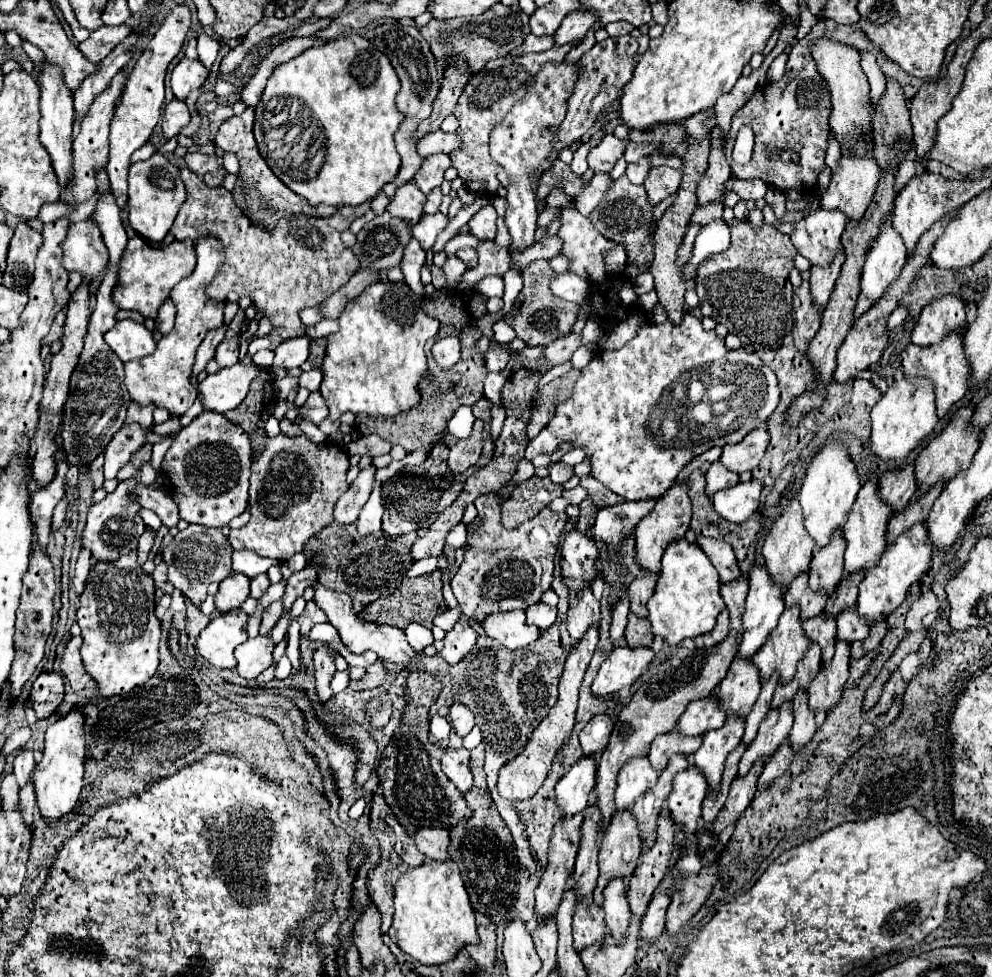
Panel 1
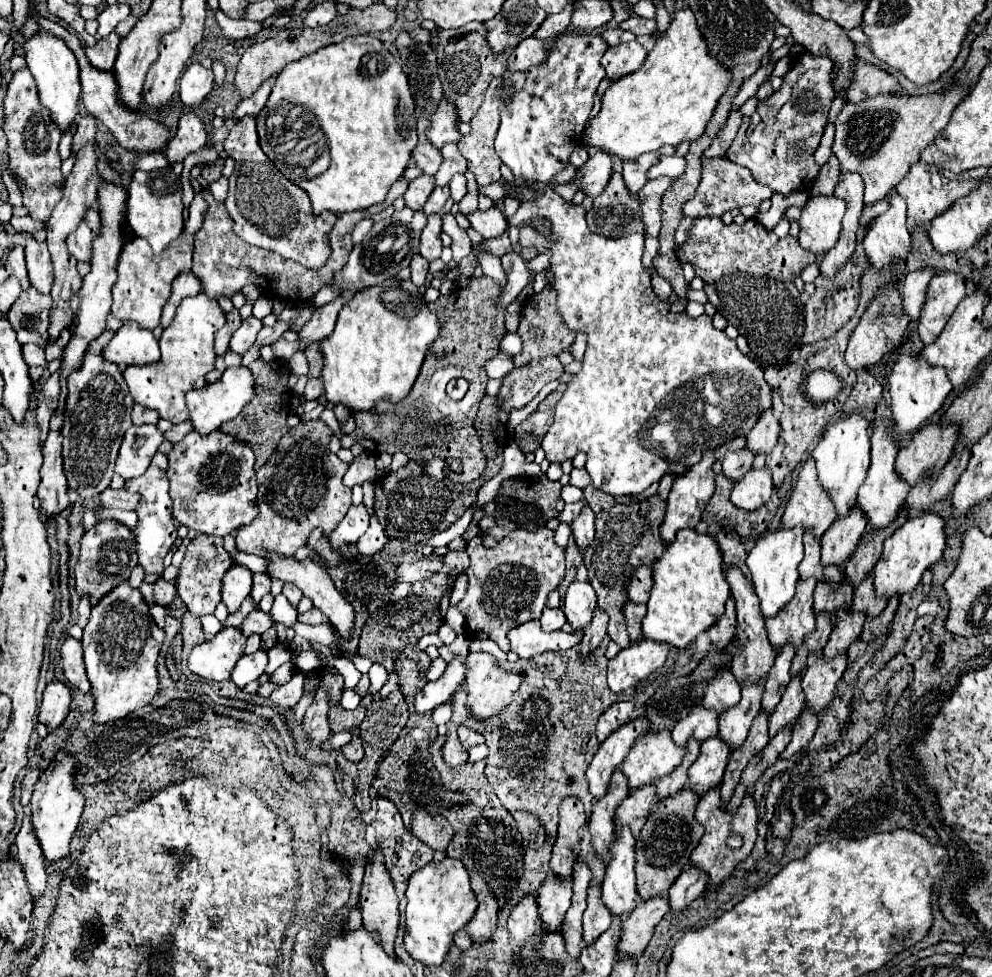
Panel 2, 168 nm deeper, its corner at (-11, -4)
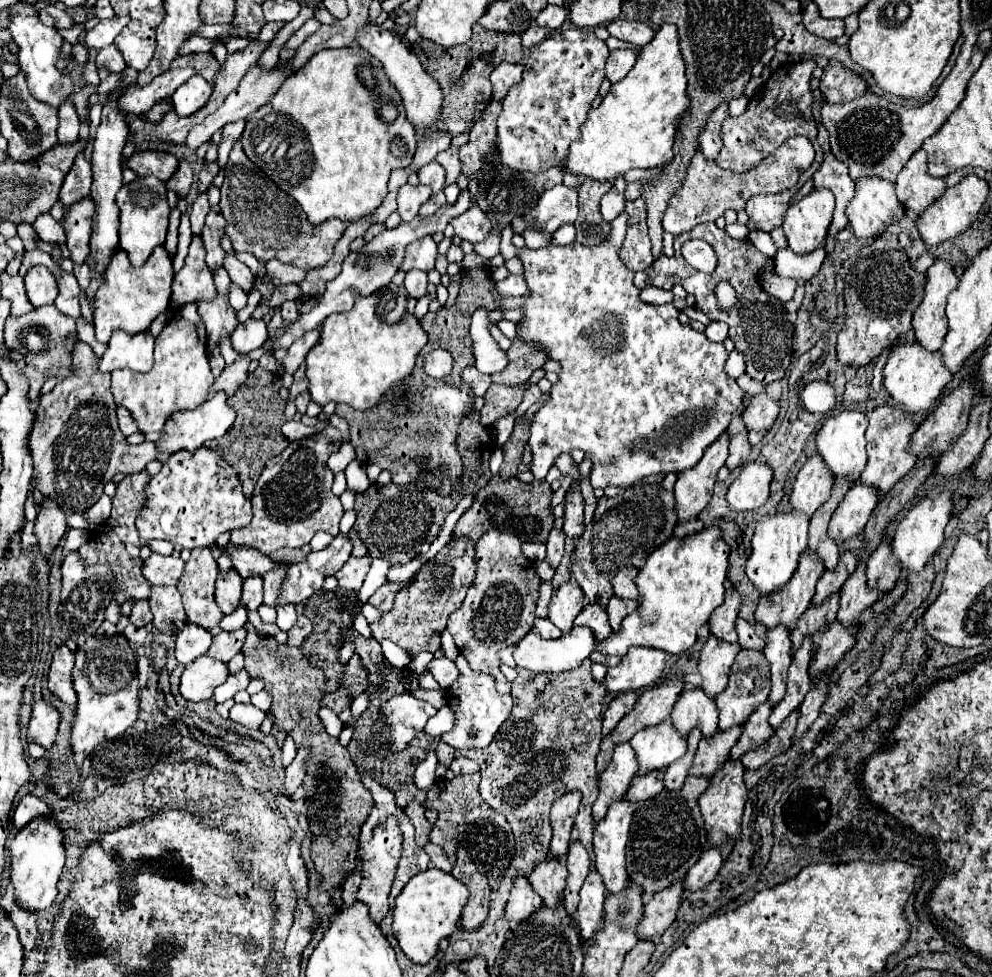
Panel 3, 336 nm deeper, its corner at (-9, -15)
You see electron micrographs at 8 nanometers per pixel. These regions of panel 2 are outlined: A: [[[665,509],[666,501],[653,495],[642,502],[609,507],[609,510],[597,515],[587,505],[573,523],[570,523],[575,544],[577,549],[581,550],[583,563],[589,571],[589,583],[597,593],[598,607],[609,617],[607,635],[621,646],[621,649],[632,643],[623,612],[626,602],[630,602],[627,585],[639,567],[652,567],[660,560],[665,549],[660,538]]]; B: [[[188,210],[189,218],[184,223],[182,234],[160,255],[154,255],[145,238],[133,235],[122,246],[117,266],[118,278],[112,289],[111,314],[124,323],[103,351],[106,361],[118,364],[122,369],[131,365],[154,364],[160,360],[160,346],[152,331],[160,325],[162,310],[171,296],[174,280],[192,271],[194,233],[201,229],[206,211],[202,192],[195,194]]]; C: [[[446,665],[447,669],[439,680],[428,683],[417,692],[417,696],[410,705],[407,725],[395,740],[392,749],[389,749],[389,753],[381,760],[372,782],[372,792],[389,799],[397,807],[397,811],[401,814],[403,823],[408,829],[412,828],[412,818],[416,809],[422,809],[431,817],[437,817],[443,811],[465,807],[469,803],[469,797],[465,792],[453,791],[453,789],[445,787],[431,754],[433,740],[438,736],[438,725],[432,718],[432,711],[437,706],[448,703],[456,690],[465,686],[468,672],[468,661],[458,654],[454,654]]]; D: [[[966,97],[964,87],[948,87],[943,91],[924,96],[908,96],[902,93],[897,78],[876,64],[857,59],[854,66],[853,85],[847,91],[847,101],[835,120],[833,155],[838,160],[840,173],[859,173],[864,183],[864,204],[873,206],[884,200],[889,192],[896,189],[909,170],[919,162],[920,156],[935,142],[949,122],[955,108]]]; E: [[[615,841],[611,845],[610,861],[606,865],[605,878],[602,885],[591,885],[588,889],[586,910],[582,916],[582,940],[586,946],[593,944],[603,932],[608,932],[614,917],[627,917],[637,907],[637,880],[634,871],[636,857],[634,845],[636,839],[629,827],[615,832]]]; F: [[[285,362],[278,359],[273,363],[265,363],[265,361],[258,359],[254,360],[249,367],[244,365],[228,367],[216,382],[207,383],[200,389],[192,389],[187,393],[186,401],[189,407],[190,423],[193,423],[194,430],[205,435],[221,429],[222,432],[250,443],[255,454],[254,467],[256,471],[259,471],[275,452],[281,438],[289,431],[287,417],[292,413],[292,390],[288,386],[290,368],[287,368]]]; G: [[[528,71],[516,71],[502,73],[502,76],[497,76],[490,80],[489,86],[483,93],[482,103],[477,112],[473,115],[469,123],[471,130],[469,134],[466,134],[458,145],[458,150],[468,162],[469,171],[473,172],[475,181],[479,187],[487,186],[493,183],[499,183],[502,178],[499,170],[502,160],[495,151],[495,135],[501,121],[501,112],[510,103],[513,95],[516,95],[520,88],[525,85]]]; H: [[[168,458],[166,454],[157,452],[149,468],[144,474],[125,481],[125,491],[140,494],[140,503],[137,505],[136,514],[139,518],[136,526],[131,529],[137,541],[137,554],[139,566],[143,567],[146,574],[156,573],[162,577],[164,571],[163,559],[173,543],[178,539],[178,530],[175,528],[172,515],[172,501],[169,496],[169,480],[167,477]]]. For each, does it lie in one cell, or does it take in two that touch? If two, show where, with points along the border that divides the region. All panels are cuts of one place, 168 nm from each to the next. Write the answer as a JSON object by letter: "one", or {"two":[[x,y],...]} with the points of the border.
{"A":{"two":[[596,515],[594,517],[593,539],[584,550],[584,553]]},"B":{"two":[[124,321],[135,321],[151,331]]},"C":{"two":[[411,704],[417,712],[431,711]]},"D":{"two":[[901,94],[879,94],[858,102],[847,101]]},"E":{"two":[[600,886],[601,902],[614,916]]},"F":{"two":[[248,367],[254,380],[255,394],[252,400],[234,418],[225,422],[220,428]]},"G":"one","H":"one"}

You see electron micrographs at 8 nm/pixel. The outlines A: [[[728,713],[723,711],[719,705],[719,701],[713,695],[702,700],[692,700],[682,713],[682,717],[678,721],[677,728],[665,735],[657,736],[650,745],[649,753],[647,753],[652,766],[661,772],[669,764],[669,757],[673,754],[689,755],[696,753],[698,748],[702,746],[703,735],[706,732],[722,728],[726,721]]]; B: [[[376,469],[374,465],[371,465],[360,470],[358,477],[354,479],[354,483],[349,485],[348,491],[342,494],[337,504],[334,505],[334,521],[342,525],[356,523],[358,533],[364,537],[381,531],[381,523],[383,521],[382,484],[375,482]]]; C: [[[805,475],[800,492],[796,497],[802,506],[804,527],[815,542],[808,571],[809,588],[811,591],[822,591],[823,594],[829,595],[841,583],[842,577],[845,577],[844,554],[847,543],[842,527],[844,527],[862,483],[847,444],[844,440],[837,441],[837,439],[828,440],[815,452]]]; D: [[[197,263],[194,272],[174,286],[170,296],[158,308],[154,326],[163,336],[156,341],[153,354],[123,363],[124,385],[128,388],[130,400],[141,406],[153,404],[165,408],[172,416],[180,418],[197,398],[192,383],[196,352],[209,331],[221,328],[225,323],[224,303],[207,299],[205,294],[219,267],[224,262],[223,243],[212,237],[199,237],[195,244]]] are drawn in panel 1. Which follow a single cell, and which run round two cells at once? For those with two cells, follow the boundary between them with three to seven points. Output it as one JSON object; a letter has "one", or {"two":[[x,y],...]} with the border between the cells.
{"A":{"two":[[677,727],[684,735],[702,735]]},"B":{"two":[[375,482],[361,507],[356,523]]},"C":{"two":[[841,530],[837,529],[824,546],[815,547]]},"D":{"two":[[169,296],[174,306],[175,315],[173,325],[163,335]]}}

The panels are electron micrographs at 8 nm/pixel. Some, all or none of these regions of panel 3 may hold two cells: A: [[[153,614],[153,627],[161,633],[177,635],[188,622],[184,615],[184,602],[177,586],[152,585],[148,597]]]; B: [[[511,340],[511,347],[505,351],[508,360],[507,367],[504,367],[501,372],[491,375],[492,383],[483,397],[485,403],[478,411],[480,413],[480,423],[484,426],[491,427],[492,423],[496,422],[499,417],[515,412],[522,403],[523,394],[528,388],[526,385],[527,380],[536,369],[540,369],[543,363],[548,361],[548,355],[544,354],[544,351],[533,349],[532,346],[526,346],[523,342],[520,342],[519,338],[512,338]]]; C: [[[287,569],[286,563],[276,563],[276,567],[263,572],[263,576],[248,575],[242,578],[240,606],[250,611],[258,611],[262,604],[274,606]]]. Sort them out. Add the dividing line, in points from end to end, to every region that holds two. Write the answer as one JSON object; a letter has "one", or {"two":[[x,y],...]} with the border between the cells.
{"A":"one","B":{"two":[[492,382],[509,386],[525,384]]},"C":{"two":[[261,576],[263,590],[263,603]]}}

